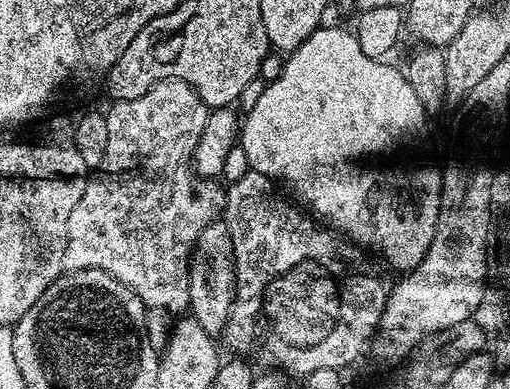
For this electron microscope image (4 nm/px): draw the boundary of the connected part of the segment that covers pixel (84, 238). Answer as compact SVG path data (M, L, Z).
M160 81L147 91L147 95L139 95L139 99L114 101L108 106L105 113L107 119L107 155L103 155L100 171L94 172L85 183L83 199L75 203L75 211L71 211L71 219L67 219L67 251L63 251L63 263L66 270L71 269L98 269L107 271L119 283L123 283L145 305L145 330L149 333L149 341L154 347L164 346L169 338L169 330L174 320L189 309L189 267L190 256L200 233L213 221L222 216L225 208L225 189L217 186L216 180L207 177L198 177L193 167L193 152L199 143L199 135L203 135L203 127L207 127L210 115L209 106L199 99L199 95L187 83L182 81Z

